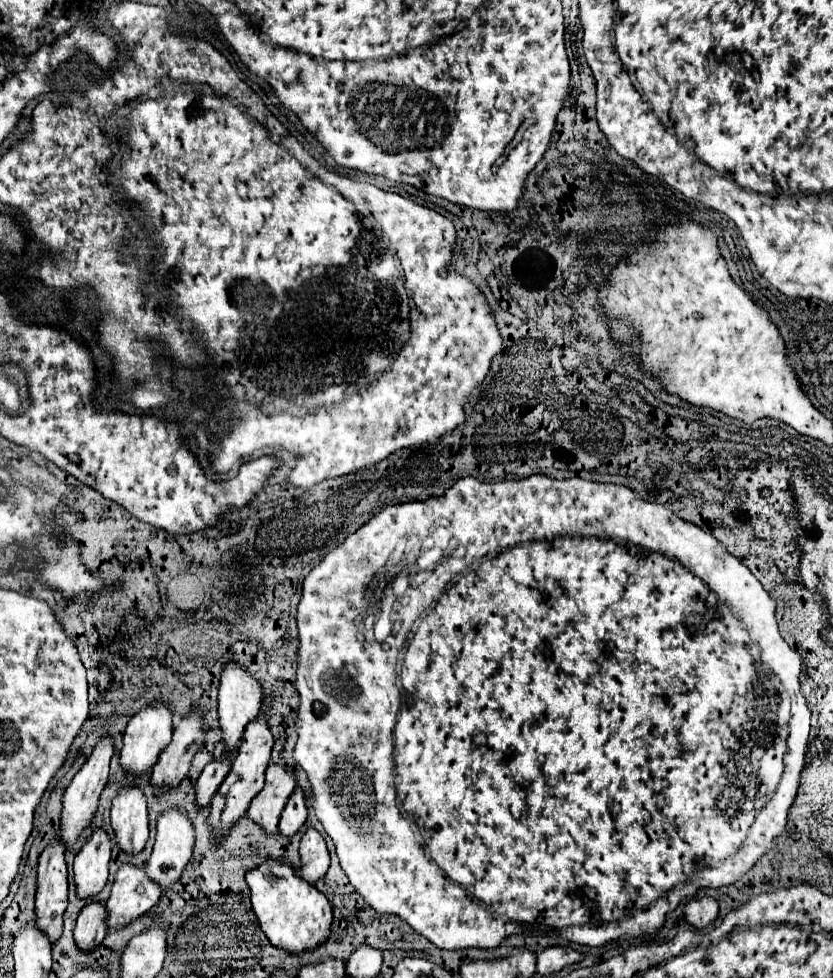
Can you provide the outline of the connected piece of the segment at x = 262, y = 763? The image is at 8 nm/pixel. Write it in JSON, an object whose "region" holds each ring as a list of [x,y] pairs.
{"region":[[[264,711],[252,723],[248,723],[248,727],[244,731],[244,737],[242,737],[242,743],[240,743],[240,749],[238,749],[238,755],[234,759],[232,771],[226,775],[226,779],[222,781],[222,785],[218,787],[218,791],[212,797],[210,827],[214,827],[216,835],[222,835],[236,819],[240,819],[246,813],[254,795],[258,795],[260,789],[264,787],[264,771],[266,771],[268,761],[270,761],[272,745],[274,745],[274,735],[270,731],[268,717],[266,717],[266,711]]]}

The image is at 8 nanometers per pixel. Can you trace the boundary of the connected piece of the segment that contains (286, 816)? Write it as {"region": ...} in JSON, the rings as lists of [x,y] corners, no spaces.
{"region":[[[300,787],[294,789],[294,793],[290,795],[284,811],[282,811],[282,817],[280,817],[280,833],[282,835],[294,835],[300,831],[300,827],[306,823],[306,815],[308,815],[308,809],[306,809],[306,799],[304,799],[304,791]]]}

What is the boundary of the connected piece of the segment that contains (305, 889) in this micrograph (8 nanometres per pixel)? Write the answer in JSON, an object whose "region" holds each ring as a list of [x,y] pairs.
{"region":[[[266,857],[258,867],[248,871],[246,881],[252,893],[252,909],[272,945],[290,953],[300,953],[314,949],[328,939],[332,925],[330,901],[314,885],[304,881],[288,861]]]}

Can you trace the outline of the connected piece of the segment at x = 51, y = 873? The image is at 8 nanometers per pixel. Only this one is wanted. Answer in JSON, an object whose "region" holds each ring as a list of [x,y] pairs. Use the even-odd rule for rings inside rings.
{"region":[[[54,837],[38,861],[36,921],[52,943],[62,933],[62,915],[68,905],[68,869],[64,849],[66,845],[60,837]]]}

